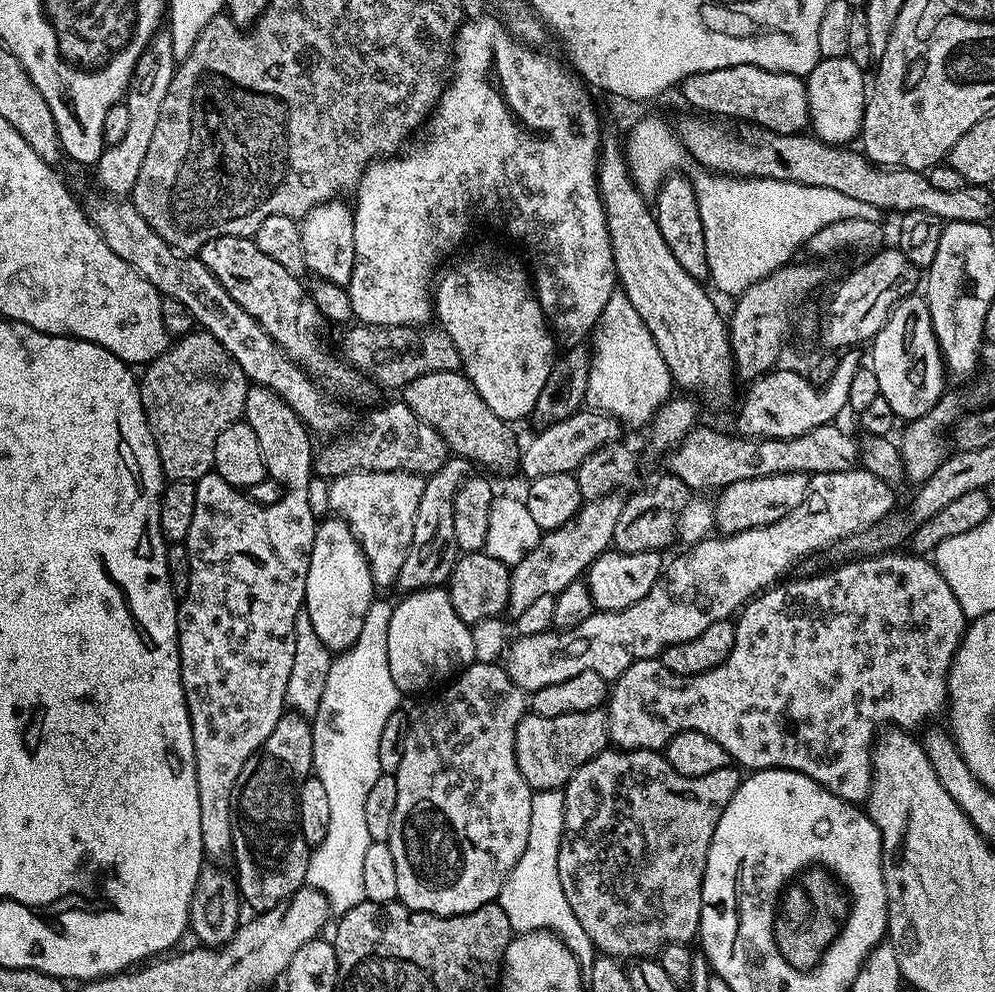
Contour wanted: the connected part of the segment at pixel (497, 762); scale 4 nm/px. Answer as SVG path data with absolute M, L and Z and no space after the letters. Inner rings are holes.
M474 663L459 673L443 689L441 696L411 709L408 717L408 733L402 750L402 762L394 773L398 782L398 806L394 806L394 826L390 830L388 845L394 854L394 866L398 869L398 900L416 912L432 912L435 916L457 916L478 910L484 904L491 904L499 897L504 880L514 870L522 850L526 850L526 838L530 834L530 802L534 789L522 778L516 757L516 727L526 714L526 694L508 676L507 667L499 663Z

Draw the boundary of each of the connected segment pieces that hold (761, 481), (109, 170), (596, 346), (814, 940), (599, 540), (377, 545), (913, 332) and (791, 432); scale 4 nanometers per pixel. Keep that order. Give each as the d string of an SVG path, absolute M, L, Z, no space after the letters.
M802 472L786 474L770 474L766 478L746 478L746 482L734 482L730 486L719 489L714 502L716 510L716 528L723 535L729 536L742 530L750 530L758 526L770 526L770 522L778 522L778 518L786 518L790 510L802 506L808 497L809 477Z
M167 30L157 31L152 40L148 44L148 48L140 55L136 63L136 69L132 75L132 81L128 84L126 99L123 101L126 110L130 110L130 122L126 129L126 135L119 142L107 145L104 152L98 158L98 162L94 165L96 172L96 180L100 183L101 193L107 194L112 198L124 198L131 193L134 182L138 182L138 173L142 170L142 162L149 150L149 145L153 139L154 130L157 129L158 117L162 114L162 98L166 98L170 82L176 73L176 65L178 61L172 56L172 43L170 42L170 34Z
M622 290L612 293L610 302L606 302L606 310L602 310L600 322L594 329L590 340L591 363L589 381L586 385L586 404L589 409L599 409L612 418L619 420L623 425L643 429L651 424L653 414L664 405L673 395L674 385L672 375L666 366L666 358L658 350L658 342L646 330L646 322L638 318L638 310L630 304L630 298Z
M808 872L792 892L788 892L788 900L784 900L784 912L780 912L780 924L776 924L776 936L780 936L780 948L788 952L788 960L792 964L812 964L816 956L820 956L820 948L832 940L832 932L840 928L838 920L844 920L844 907L849 904L847 896L840 895L840 888L832 884L824 872Z
M620 494L603 496L591 502L581 503L580 508L562 526L553 532L544 532L538 546L522 562L511 565L510 598L508 599L507 615L514 618L535 602L537 598L558 595L570 582L581 579L588 567L604 552L612 548L614 526L618 522L618 514L622 514L625 497Z
M351 472L335 477L328 485L328 507L355 530L377 589L391 589L398 578L398 570L402 570L402 562L406 562L424 482L425 477L416 472Z
M913 294L900 300L888 315L888 320L870 342L870 367L878 377L880 396L890 402L896 418L911 422L922 418L945 395L946 369L940 357L940 347L930 322L930 310L923 295Z
M848 350L840 356L838 370L834 378L819 386L808 383L807 375L796 372L773 370L747 385L748 393L740 404L740 413L736 416L735 431L744 438L763 438L765 440L786 440L798 438L823 424L831 424L840 411L848 408L850 386L854 383L854 374L862 367L859 351Z

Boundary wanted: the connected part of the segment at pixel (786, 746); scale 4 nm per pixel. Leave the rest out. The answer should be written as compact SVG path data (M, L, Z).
M893 550L878 556L845 560L832 566L836 568L830 569L829 572L808 576L805 580L789 579L779 586L761 592L759 596L749 600L739 613L735 621L734 650L728 655L726 662L722 662L714 670L697 676L679 676L666 670L659 658L634 662L634 666L630 666L622 675L616 677L610 688L606 701L609 741L625 752L655 752L667 748L669 742L680 732L701 732L717 740L741 769L778 768L801 772L838 798L848 800L854 805L867 801L868 791L872 788L872 746L876 743L878 729L881 726L895 726L901 730L912 730L915 724L927 725L935 721L932 719L939 712L941 715L945 711L948 702L948 671L952 665L952 655L958 650L966 627L966 613L962 610L960 600L954 598L954 590L946 586L935 563L920 554L903 556L902 553L903 551Z

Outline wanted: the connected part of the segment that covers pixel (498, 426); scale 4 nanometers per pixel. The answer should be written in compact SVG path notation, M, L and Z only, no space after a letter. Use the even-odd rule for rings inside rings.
M463 371L431 372L422 378L414 378L402 389L402 402L442 434L449 453L466 458L473 465L493 468L496 472L517 467L522 448L519 443L516 445L513 425L498 418L498 414L482 402L482 394L474 390Z

